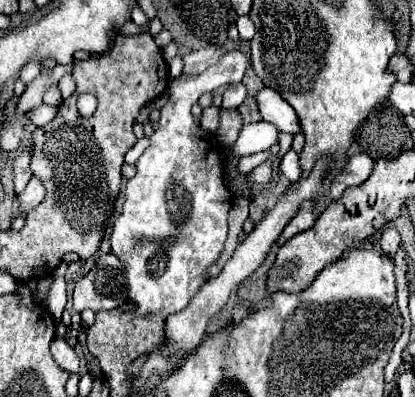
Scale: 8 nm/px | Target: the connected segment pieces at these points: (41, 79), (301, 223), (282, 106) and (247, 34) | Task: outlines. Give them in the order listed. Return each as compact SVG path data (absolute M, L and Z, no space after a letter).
M54 65L52 69L42 71L42 73L26 87L26 91L20 95L20 101L18 101L18 105L16 105L16 113L26 113L26 111L38 107L38 105L42 103L44 91L52 85L52 79L58 81L64 73L70 73L70 71L72 71L72 65L66 65L66 67L64 67L64 65Z
M304 201L304 203L298 207L296 215L286 223L284 231L280 233L278 245L284 243L284 241L288 241L290 237L294 237L296 233L310 229L310 227L314 225L314 221L316 221L316 215L314 215L314 201Z
M262 87L256 93L256 103L258 103L262 119L276 125L278 131L286 131L292 135L300 131L300 123L294 109L282 99L280 93L272 91L270 87Z
M242 15L242 17L238 17L238 19L236 19L236 25L238 25L238 31L240 31L240 39L244 39L244 41L250 41L250 39L254 37L254 33L256 33L256 27L254 27L254 23L252 23L252 19L250 19L248 15Z

